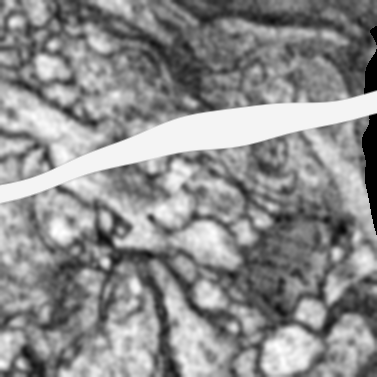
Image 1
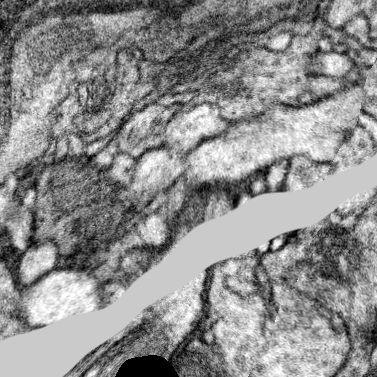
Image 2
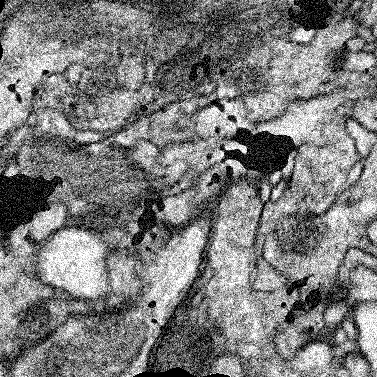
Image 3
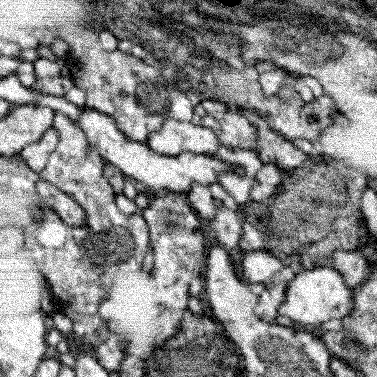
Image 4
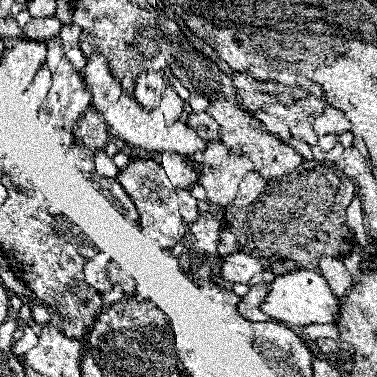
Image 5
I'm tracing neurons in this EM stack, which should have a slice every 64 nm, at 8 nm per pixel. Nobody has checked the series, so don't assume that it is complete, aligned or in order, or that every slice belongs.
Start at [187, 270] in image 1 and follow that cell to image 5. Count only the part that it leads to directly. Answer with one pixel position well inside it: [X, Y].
[185, 204]

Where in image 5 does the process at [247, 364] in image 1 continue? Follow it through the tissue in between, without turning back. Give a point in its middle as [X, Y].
[250, 307]

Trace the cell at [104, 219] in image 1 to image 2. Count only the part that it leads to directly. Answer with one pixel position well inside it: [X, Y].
[275, 178]

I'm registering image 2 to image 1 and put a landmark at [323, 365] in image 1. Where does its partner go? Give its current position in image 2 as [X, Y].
[12, 322]

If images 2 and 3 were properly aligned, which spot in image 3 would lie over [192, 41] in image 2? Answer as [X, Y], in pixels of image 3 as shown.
[191, 37]

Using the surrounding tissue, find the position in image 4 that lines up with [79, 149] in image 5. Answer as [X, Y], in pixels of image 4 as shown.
[95, 189]

